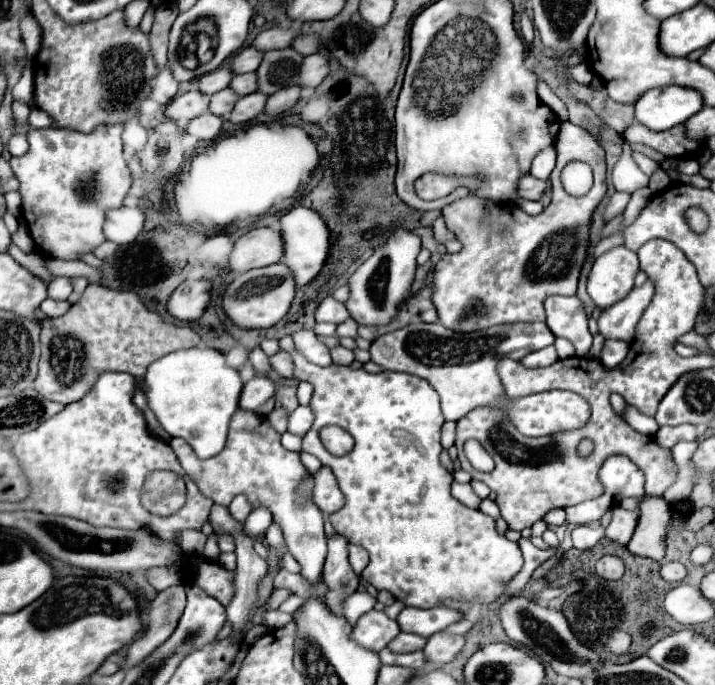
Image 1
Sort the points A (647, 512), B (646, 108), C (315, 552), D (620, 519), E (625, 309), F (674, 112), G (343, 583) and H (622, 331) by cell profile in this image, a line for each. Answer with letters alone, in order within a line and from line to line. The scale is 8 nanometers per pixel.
A
B F
C
D
E H
G

